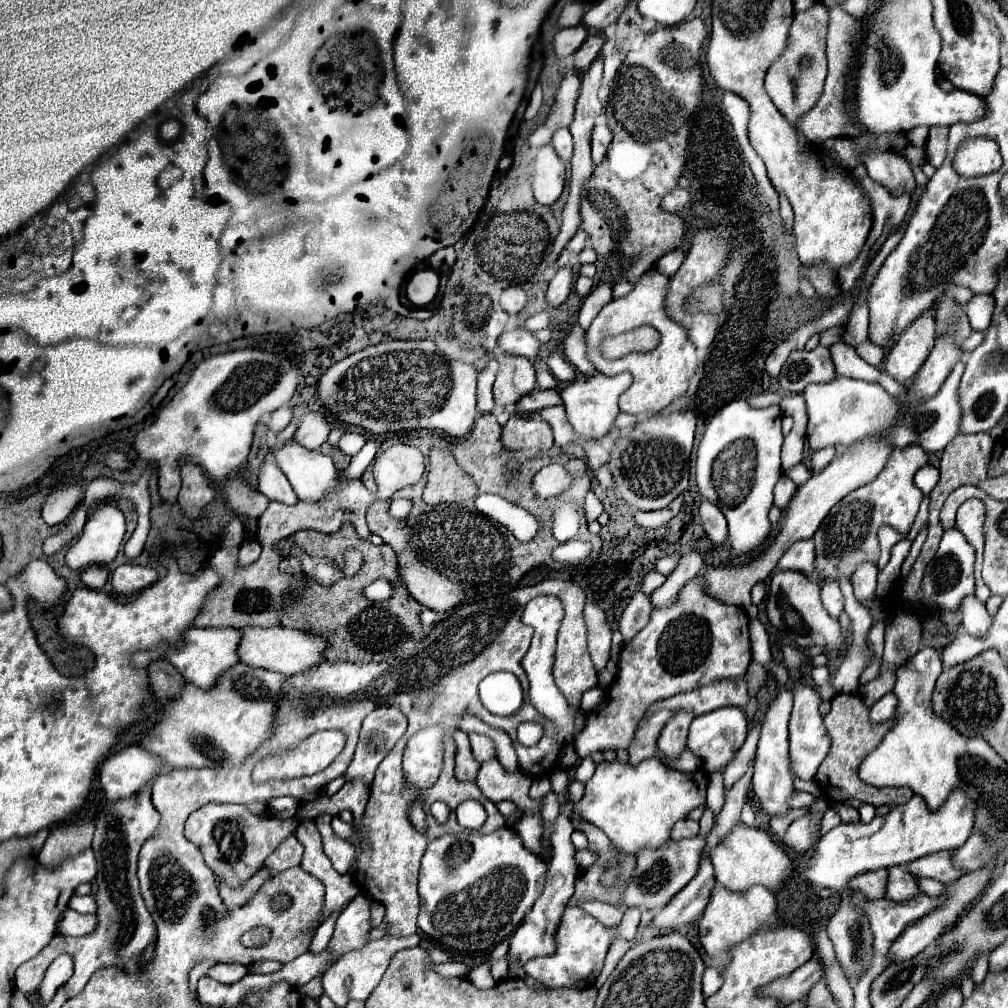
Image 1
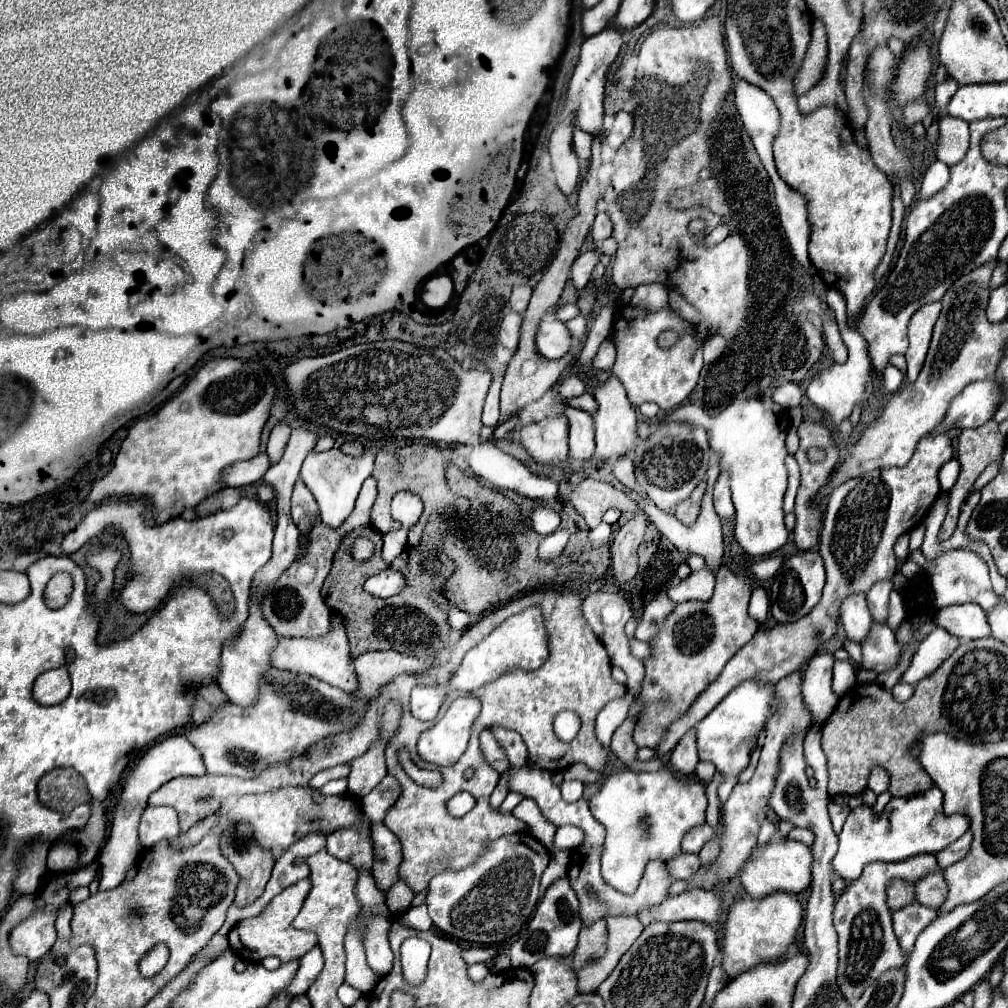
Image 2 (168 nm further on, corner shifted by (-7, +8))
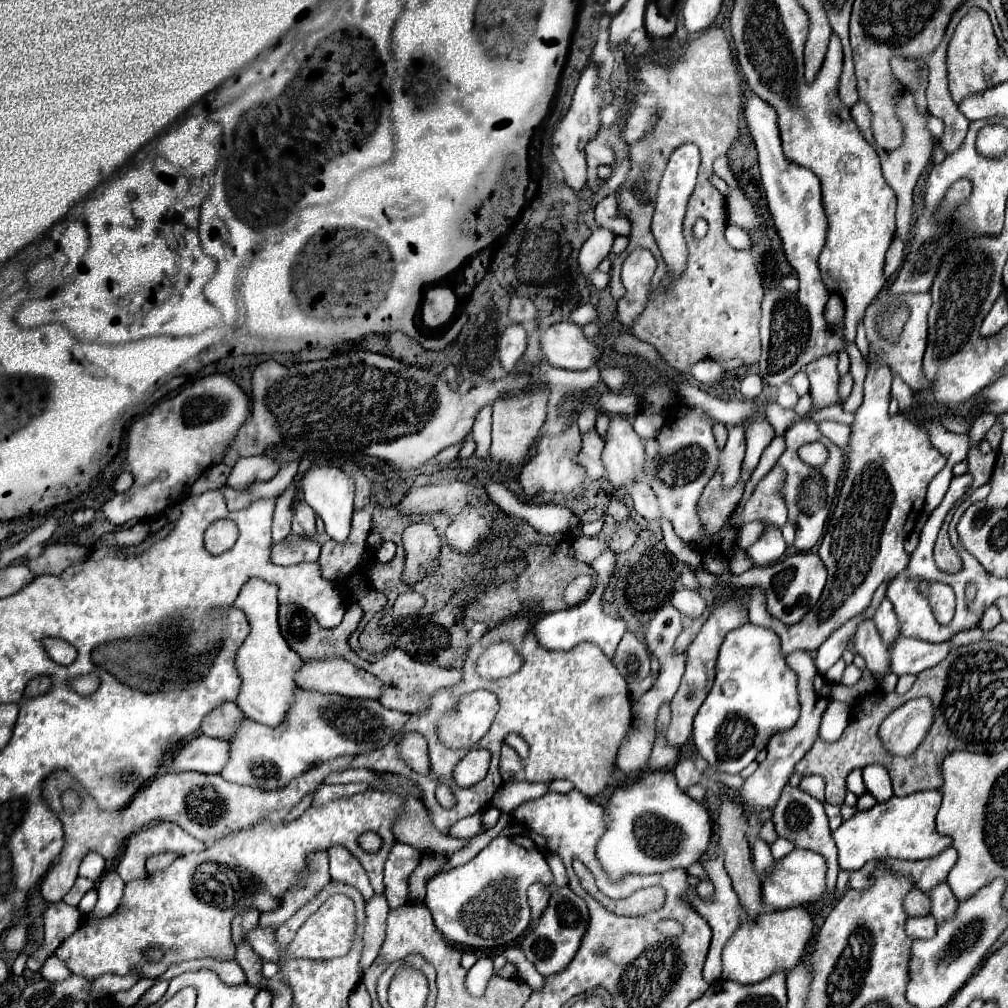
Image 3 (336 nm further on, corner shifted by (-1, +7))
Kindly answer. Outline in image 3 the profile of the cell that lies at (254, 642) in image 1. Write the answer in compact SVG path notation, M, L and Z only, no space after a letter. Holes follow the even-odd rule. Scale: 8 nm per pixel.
M340 657L324 661L306 661L296 675L302 689L332 693L356 699L378 699L382 695L382 681L372 673L346 663Z

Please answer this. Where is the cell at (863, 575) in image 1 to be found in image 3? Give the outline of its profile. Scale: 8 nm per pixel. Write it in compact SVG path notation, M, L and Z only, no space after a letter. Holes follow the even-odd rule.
M884 599L880 603L880 607L876 609L874 617L872 617L882 641L886 645L894 645L894 641L900 637L900 623L898 623L898 617L894 613L894 607L888 599Z

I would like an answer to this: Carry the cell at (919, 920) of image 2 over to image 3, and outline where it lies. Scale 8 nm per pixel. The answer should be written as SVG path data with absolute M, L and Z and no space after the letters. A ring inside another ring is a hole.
M932 915L914 917L906 923L906 933L910 939L930 939L936 931L936 919Z

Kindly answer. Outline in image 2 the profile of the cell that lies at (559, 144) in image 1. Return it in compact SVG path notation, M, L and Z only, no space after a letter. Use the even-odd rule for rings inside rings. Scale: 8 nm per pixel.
M574 128L574 150L576 150L578 158L582 158L582 160L590 158L590 142L592 142L592 136L588 132Z

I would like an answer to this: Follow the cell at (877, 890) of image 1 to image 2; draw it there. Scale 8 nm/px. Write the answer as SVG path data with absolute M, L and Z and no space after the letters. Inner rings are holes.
M894 878L890 884L888 884L888 890L886 890L886 898L888 898L888 906L892 910L898 910L910 902L916 902L914 900L914 888L912 888L912 882L904 882L904 880L898 880Z

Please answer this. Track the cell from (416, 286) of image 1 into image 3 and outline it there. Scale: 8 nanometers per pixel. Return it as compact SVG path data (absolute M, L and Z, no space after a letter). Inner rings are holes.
M432 287L424 293L422 319L428 329L446 327L456 313L456 299L448 287Z

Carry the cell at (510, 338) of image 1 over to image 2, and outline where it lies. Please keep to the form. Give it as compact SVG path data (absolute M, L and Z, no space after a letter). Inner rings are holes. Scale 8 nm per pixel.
M544 318L536 332L536 348L544 358L558 360L570 350L570 332L564 322L556 318Z

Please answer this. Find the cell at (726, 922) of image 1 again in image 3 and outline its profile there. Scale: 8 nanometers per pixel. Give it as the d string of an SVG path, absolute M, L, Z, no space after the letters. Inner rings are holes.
M790 907L784 911L762 913L758 921L742 921L740 929L730 937L722 953L724 971L722 977L730 981L738 981L742 985L760 983L768 979L776 971L792 971L802 957L806 955L806 947L810 945L814 935L814 921L804 907Z

